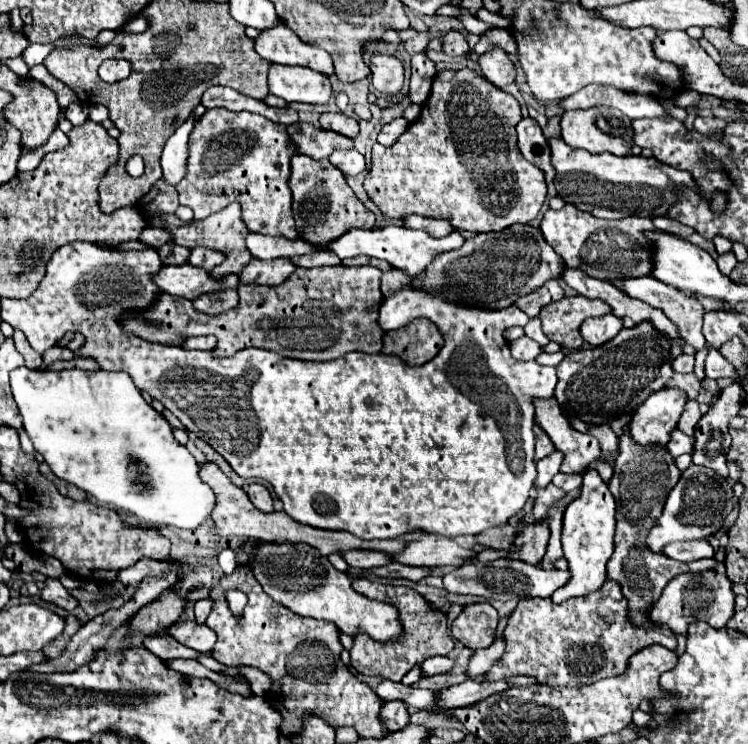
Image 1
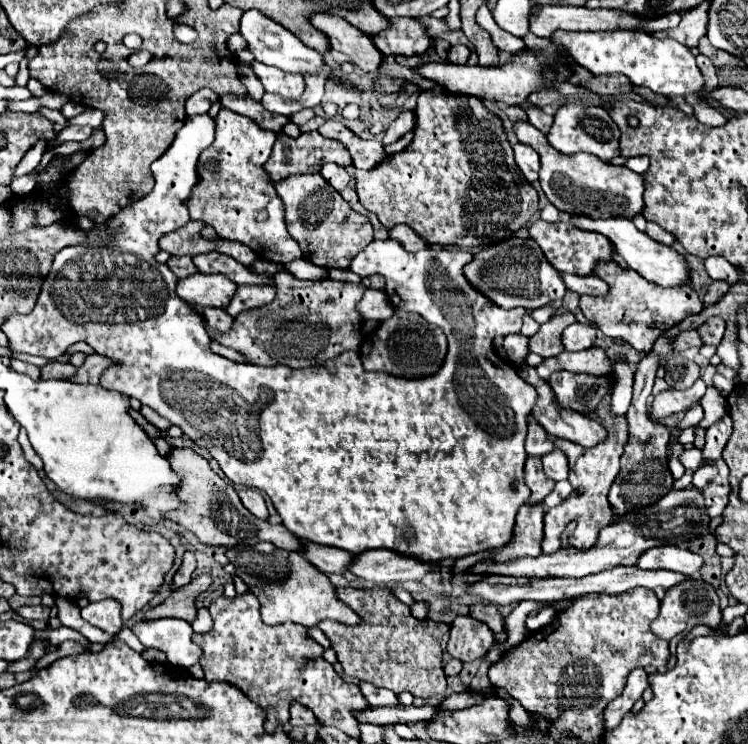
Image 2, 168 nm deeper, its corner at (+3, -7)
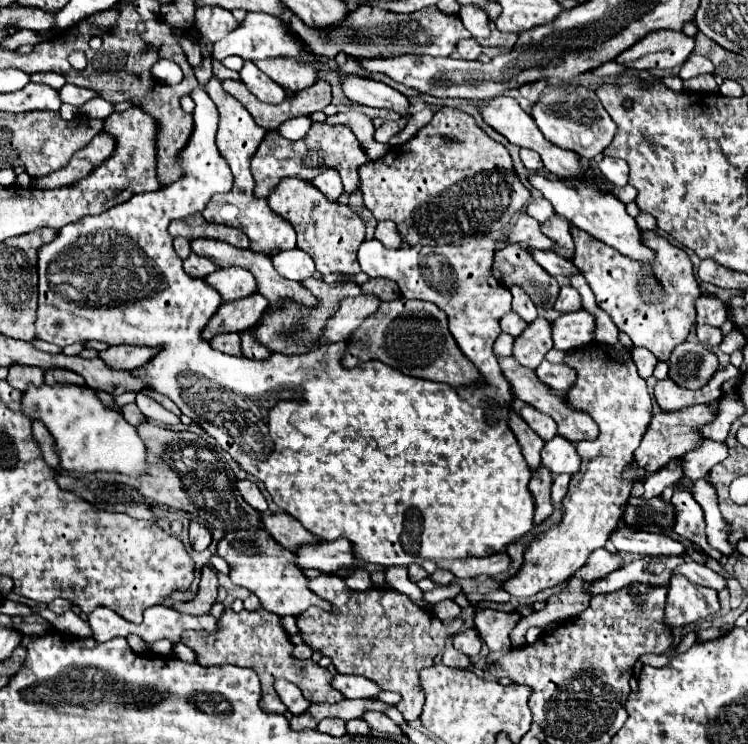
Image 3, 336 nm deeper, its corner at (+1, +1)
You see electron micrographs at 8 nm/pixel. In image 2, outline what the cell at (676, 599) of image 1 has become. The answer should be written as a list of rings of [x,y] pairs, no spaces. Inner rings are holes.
[[[687,579],[675,587],[671,587],[663,601],[661,601],[661,613],[659,617],[651,623],[651,631],[661,637],[661,639],[673,639],[677,635],[683,635],[691,631],[695,625],[707,625],[707,627],[719,627],[721,623],[721,609],[719,609],[719,597],[711,585],[705,581],[695,581]]]

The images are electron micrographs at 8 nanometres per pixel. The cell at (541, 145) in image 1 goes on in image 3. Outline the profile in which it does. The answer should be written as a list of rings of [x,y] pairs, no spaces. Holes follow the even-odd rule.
[[[521,149],[521,161],[527,169],[533,169],[533,171],[543,171],[543,163],[541,163],[541,157],[539,153],[531,151],[531,149]]]

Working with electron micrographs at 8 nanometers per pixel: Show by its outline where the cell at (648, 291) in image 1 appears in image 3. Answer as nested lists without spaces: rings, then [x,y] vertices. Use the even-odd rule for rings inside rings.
[[[531,249],[533,251],[533,259],[553,277],[557,275],[565,275],[565,277],[573,277],[573,275],[579,275],[581,271],[573,265],[573,261],[553,253],[553,251],[537,251],[537,249]]]

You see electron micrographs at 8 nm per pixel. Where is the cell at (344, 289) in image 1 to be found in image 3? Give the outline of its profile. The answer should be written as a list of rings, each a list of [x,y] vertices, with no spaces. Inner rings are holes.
[[[309,277],[309,279],[301,281],[301,285],[305,285],[305,289],[315,293],[317,307],[297,305],[297,301],[277,301],[277,303],[267,307],[267,311],[261,317],[261,321],[253,329],[253,337],[257,341],[261,341],[267,349],[271,349],[273,353],[277,351],[277,353],[283,353],[283,355],[301,355],[301,353],[309,353],[309,351],[319,349],[323,345],[321,337],[323,337],[325,323],[337,313],[341,299],[357,297],[361,293],[361,285],[357,285],[353,281],[329,285],[329,283],[321,281],[321,279]]]

